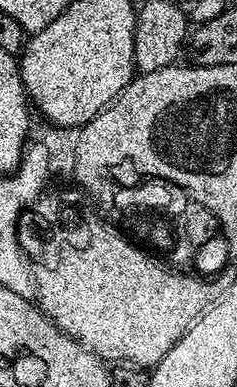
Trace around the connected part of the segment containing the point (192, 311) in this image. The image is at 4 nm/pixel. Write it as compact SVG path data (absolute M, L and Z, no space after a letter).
M50 192L44 193L35 199L30 206L24 210L19 217L19 246L23 250L26 261L33 267L33 281L35 283L35 294L37 295L37 305L42 310L46 318L51 319L52 324L61 328L70 338L77 340L89 352L93 352L97 357L102 358L107 364L130 364L136 368L150 368L155 366L185 336L187 329L198 320L200 314L207 309L209 303L216 297L217 286L214 281L204 280L199 276L190 278L187 274L174 274L171 270L166 270L163 266L158 266L149 255L143 250L138 250L127 238L122 238L113 227L107 222L102 222L91 210L82 210L79 206L70 206L63 198L58 198Z

